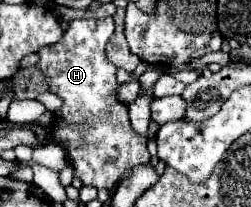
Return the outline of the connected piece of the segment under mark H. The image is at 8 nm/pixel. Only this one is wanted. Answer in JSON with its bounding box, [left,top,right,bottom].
[39,17,149,189]

